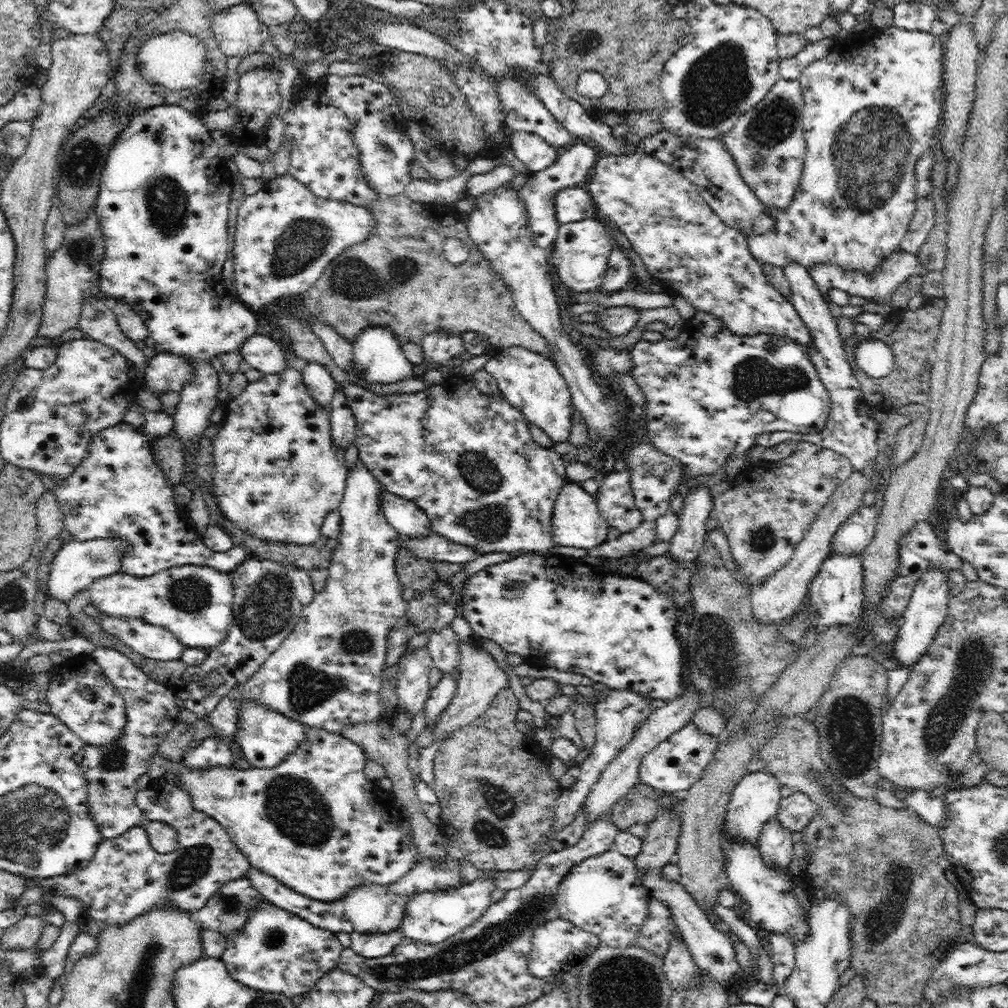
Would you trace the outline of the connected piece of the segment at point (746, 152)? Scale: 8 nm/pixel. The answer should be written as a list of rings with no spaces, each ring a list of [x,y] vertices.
[[[779,78],[772,86],[765,100],[759,102],[745,112],[732,127],[721,137],[724,146],[730,151],[744,182],[755,192],[757,197],[768,207],[776,210],[786,208],[794,198],[798,183],[801,179],[805,159],[805,136],[803,133],[803,93],[799,79],[786,80]]]

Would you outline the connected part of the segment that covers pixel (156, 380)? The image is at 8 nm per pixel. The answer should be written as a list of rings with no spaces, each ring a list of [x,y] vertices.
[[[158,352],[145,368],[143,387],[153,394],[178,392],[194,373],[194,365],[176,354]]]

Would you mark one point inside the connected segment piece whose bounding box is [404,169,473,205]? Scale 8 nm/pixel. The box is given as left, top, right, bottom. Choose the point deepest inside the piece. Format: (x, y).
(444, 192)

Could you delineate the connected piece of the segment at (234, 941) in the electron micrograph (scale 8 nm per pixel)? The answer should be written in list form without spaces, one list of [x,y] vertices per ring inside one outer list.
[[[263,899],[263,902],[249,915],[248,923],[244,924],[244,928],[240,928],[236,934],[226,938],[226,950],[221,959],[232,980],[257,991],[280,993],[292,998],[293,995],[303,995],[308,992],[322,976],[332,971],[337,966],[343,949],[335,932],[314,926],[300,916]]]

